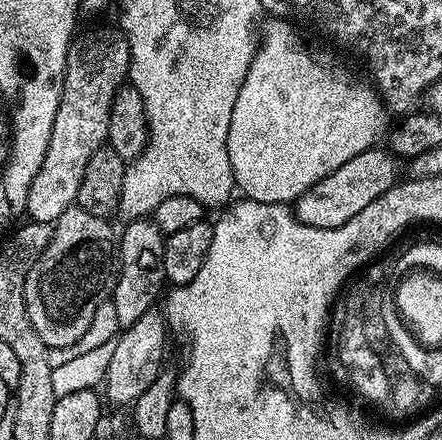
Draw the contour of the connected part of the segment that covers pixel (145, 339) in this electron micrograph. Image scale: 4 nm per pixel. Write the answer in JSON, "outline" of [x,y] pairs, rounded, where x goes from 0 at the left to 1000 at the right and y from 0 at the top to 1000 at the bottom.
{"outline":[[[353,700],[337,702],[296,743],[274,748],[269,764],[253,777],[238,823],[233,902],[256,920],[299,923],[324,898],[333,880],[369,845],[364,818],[373,811],[373,723]]]}

